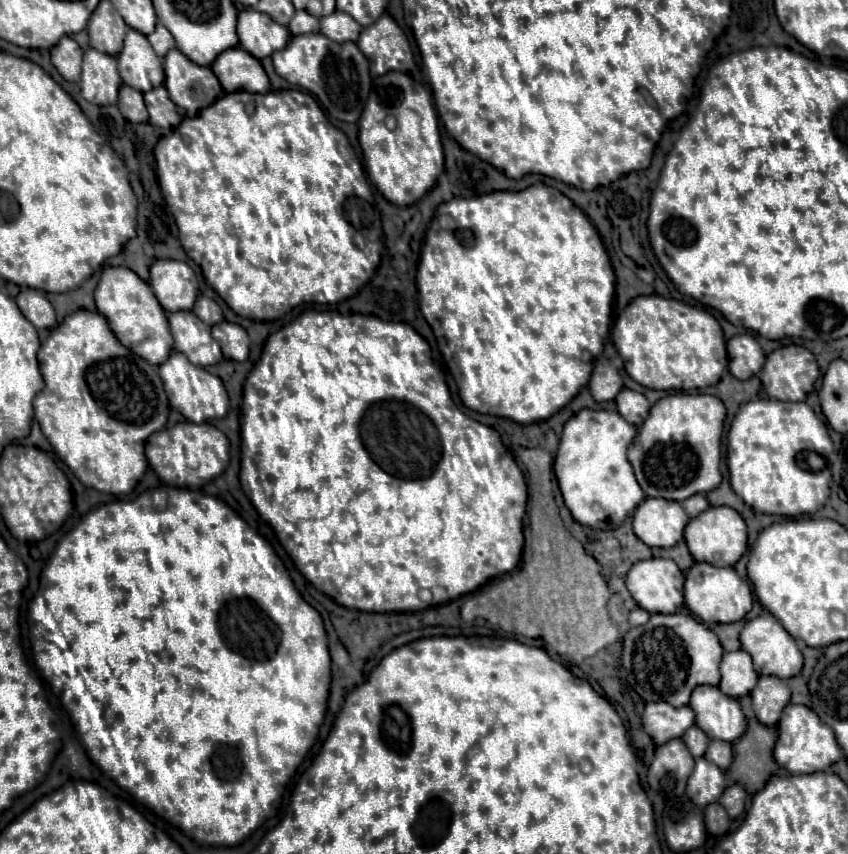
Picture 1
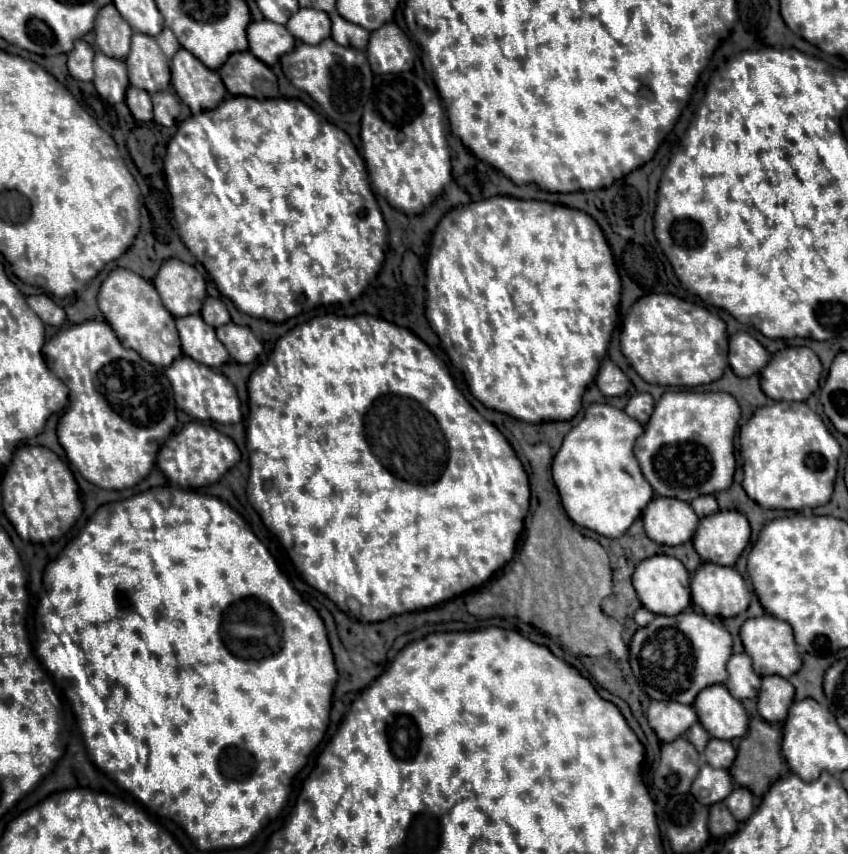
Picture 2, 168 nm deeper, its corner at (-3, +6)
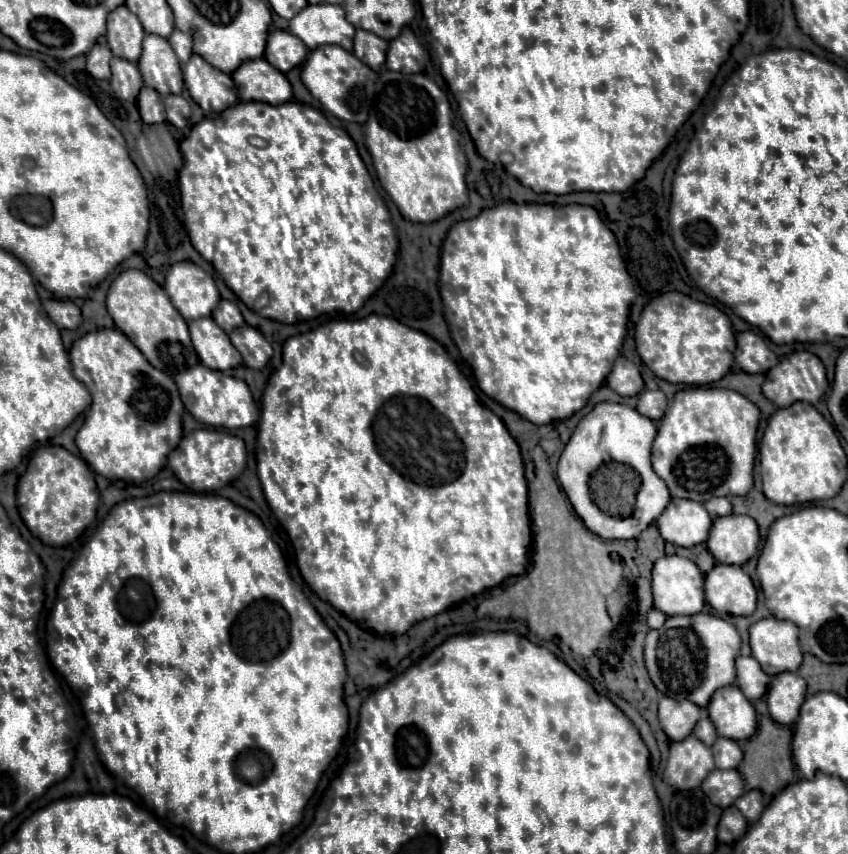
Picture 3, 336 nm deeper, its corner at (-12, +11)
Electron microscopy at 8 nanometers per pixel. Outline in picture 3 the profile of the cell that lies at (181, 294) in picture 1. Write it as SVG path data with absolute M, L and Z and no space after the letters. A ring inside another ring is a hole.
M182 261L170 267L164 291L186 321L210 317L220 301L212 275L192 261Z

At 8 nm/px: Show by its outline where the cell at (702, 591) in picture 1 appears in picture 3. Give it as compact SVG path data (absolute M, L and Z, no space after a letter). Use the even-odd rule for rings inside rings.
M716 565L706 573L706 601L718 613L748 617L756 609L756 587L748 573L736 565Z

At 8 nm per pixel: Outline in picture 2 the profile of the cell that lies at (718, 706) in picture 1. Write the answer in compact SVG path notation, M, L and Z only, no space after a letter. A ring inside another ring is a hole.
M723 684L703 688L695 698L695 710L699 722L713 738L733 740L747 732L749 716L743 704L733 698Z

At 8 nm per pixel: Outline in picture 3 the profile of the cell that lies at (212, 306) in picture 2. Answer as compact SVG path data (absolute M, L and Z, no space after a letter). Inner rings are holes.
M220 301L220 305L218 305L216 311L212 313L212 319L214 319L226 333L230 333L230 331L236 329L236 327L244 327L244 325L246 325L240 309L238 309L234 303L230 303L230 301Z

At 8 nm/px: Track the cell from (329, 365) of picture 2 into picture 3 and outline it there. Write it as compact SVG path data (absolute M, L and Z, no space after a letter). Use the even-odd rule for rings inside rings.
M370 315L360 321L330 321L316 331L294 335L284 343L282 359L282 367L270 377L262 397L256 447L258 477L270 509L278 521L282 521L284 529L288 529L304 581L322 601L328 601L348 619L362 623L362 629L370 629L378 637L394 637L404 635L418 621L430 619L526 571L532 532L528 487L518 443L512 439L502 419L479 400L471 382L458 371L456 363L448 359L438 341L390 317Z

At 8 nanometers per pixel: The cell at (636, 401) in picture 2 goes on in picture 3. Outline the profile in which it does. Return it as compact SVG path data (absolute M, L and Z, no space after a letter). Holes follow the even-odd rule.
M644 391L638 397L638 413L652 419L652 421L660 421L664 417L664 411L668 407L668 399L662 391Z

